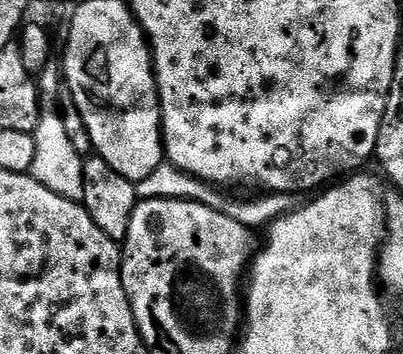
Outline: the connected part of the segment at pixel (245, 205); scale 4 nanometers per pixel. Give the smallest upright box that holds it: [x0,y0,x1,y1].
[135,161,297,229]

